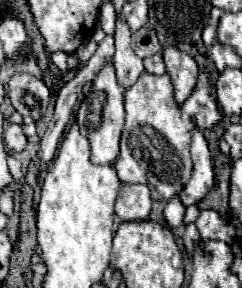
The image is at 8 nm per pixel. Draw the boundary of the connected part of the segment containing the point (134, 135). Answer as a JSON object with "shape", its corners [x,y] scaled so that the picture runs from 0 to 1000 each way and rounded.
{"shape":[[[831,243],[814,299],[756,354],[723,354],[723,306],[698,257],[640,264],[591,250],[550,299],[517,313],[517,444],[500,472],[500,528],[475,583],[517,639],[607,639],[632,694],[698,701],[789,618],[781,507],[806,451],[880,451],[913,424],[905,368],[880,340],[864,264]]]}

